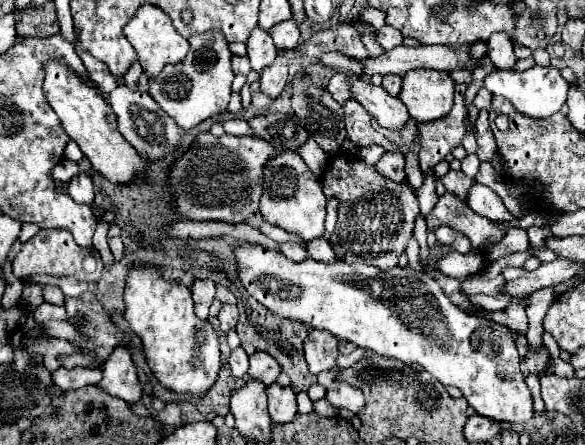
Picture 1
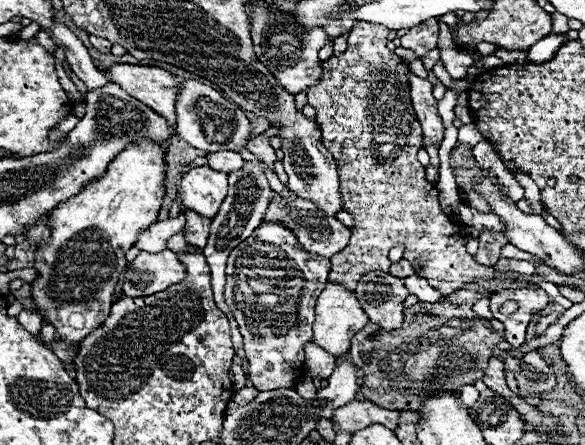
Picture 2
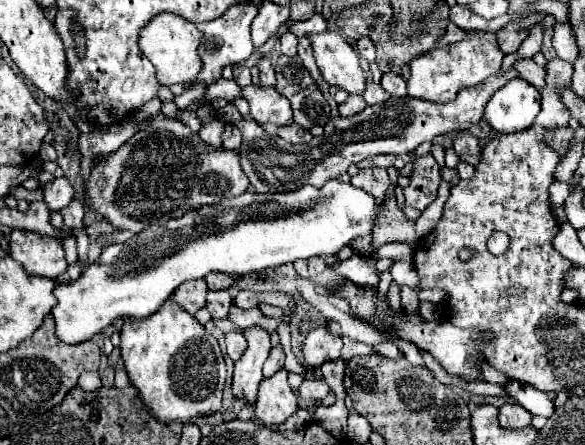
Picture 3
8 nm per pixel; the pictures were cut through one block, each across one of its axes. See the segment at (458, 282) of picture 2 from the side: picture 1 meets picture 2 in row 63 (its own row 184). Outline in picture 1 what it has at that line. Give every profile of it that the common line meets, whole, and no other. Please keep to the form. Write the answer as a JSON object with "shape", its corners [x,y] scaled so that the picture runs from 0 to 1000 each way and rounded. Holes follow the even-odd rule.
{"shape":[[[581,344],[557,373],[550,396],[550,418],[557,440],[574,440],[581,449],[578,463],[578,503],[574,517],[564,530],[564,548],[574,566],[574,575],[591,593],[636,593],[643,602],[674,602],[680,593],[684,571],[694,562],[697,539],[704,535],[708,494],[715,485],[715,445],[701,427],[697,413],[677,413],[653,391],[643,387],[639,373],[622,369],[607,348]]]}

